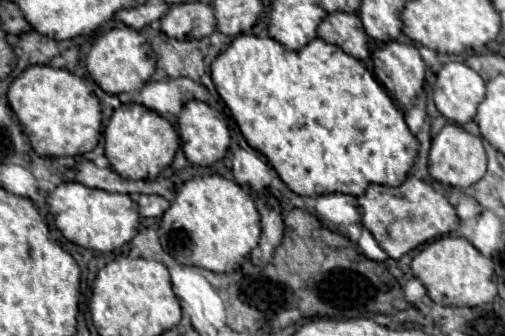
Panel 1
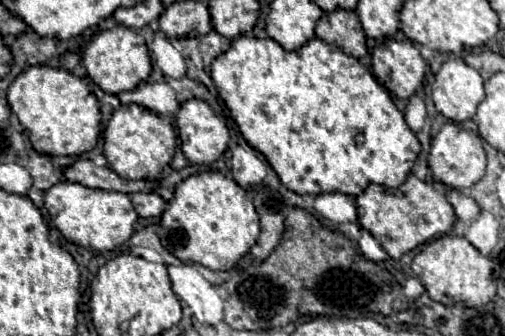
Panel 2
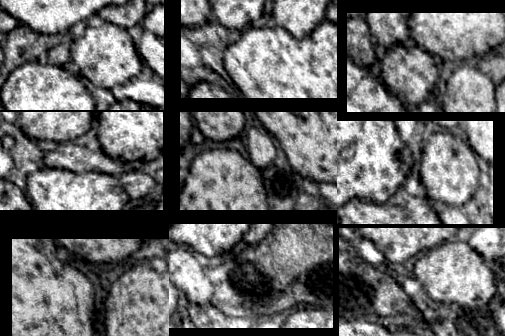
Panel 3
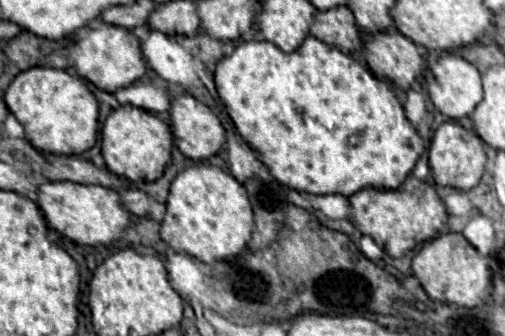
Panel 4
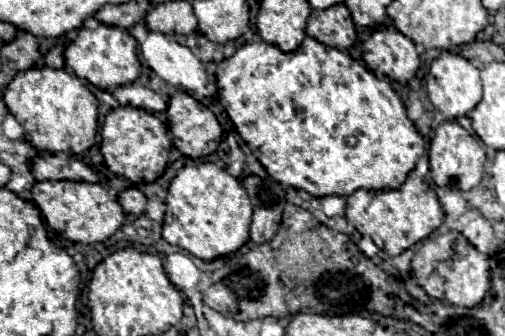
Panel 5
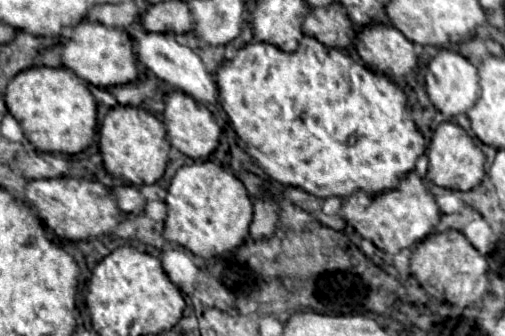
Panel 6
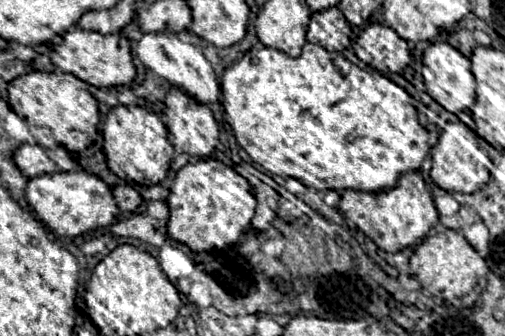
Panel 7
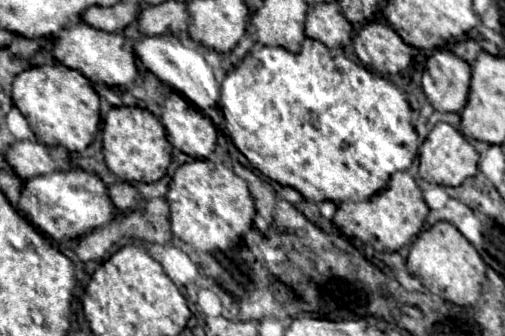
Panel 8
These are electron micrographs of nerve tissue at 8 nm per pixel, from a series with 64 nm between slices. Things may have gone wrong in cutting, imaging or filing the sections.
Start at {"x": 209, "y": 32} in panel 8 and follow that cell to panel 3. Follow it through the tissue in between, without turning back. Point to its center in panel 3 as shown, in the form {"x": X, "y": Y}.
{"x": 235, "y": 7}

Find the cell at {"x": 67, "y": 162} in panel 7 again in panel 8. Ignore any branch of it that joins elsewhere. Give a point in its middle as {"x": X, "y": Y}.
{"x": 28, "y": 159}

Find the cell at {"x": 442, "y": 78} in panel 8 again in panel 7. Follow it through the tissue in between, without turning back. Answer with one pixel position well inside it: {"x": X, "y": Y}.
{"x": 448, "y": 74}

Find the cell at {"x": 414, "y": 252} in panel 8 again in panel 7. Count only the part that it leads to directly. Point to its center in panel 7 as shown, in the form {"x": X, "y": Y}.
{"x": 446, "y": 264}

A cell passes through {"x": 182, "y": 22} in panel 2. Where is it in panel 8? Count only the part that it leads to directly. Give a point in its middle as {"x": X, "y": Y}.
{"x": 169, "y": 18}

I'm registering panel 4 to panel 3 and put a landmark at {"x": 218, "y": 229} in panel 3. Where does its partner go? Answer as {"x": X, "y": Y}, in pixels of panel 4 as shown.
{"x": 220, "y": 241}

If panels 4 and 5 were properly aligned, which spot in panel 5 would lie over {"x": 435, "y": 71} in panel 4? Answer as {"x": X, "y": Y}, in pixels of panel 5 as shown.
{"x": 435, "y": 71}

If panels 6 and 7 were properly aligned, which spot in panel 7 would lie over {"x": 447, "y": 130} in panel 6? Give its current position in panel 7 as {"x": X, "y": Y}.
{"x": 454, "y": 130}

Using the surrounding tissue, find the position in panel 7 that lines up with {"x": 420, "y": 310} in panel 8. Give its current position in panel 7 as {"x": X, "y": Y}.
{"x": 417, "y": 309}

